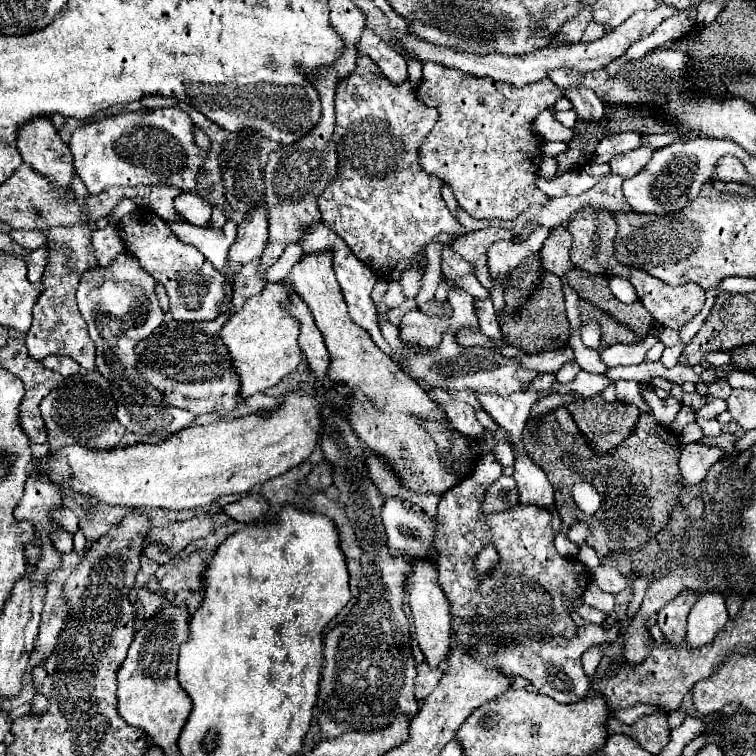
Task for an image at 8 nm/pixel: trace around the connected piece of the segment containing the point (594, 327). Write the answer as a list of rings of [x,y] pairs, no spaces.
[[[588,323],[588,325],[582,325],[582,341],[588,349],[598,349],[600,347],[600,327],[598,323]]]

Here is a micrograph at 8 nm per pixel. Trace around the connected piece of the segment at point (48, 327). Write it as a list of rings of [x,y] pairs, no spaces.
[[[52,227],[46,231],[48,235],[48,265],[42,275],[44,291],[34,305],[32,327],[26,333],[26,347],[34,359],[44,359],[48,355],[60,353],[78,361],[84,369],[94,369],[96,345],[92,343],[86,323],[76,305],[76,287],[78,279],[84,271],[94,267],[98,261],[90,251],[90,233],[92,227]]]

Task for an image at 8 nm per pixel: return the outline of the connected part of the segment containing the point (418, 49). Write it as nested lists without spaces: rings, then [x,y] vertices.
[[[658,5],[652,11],[636,11],[620,27],[612,29],[610,33],[606,33],[604,37],[600,37],[596,41],[590,41],[590,43],[580,41],[576,45],[548,45],[540,51],[534,51],[534,53],[528,53],[528,55],[514,55],[514,57],[508,57],[508,55],[470,55],[470,53],[462,53],[462,51],[454,51],[454,49],[448,49],[448,47],[438,47],[438,45],[426,43],[426,41],[418,39],[416,35],[406,37],[402,41],[402,47],[414,59],[420,59],[420,61],[434,61],[434,63],[458,69],[458,71],[468,73],[468,75],[492,77],[496,81],[506,81],[506,83],[512,83],[516,87],[524,87],[528,83],[536,83],[540,79],[546,79],[550,75],[550,71],[554,71],[554,69],[576,69],[580,73],[604,69],[612,61],[622,57],[630,49],[630,45],[648,37],[654,31],[656,25],[660,25],[666,17],[670,17],[674,13],[676,13],[676,9],[668,7],[668,5]]]

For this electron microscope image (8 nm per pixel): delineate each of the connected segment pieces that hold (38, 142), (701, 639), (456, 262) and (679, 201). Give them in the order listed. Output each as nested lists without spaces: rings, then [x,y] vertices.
[[[50,117],[30,119],[26,125],[18,127],[18,151],[26,163],[30,163],[38,173],[46,175],[60,191],[70,187],[74,175],[72,153],[68,145],[58,135]]]
[[[708,593],[698,599],[688,615],[686,647],[700,649],[714,641],[718,631],[728,623],[728,609],[720,593]]]
[[[444,249],[442,253],[442,273],[450,279],[460,279],[464,275],[474,275],[472,263],[464,261],[460,255],[456,255],[452,249]]]
[[[694,137],[686,143],[674,143],[658,149],[650,163],[636,173],[632,179],[624,181],[624,197],[632,211],[636,213],[672,213],[686,207],[698,193],[700,187],[712,179],[712,169],[716,159],[726,153],[734,153],[736,143],[728,139],[710,139],[710,137]]]

